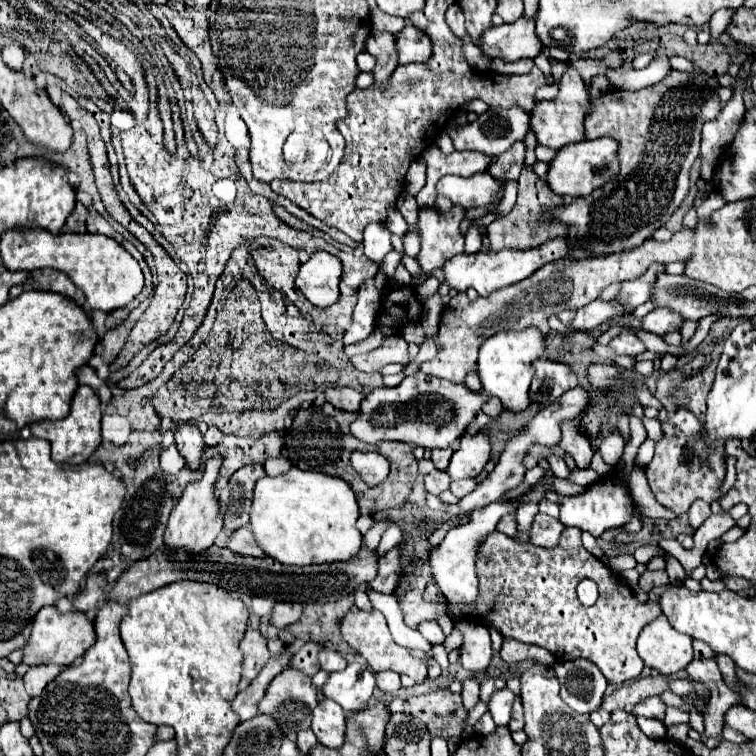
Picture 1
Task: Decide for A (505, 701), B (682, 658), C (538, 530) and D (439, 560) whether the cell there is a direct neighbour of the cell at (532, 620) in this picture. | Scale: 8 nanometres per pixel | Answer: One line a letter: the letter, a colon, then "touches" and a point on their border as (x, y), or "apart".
A: apart
B: touches (639, 636)
C: touches (547, 546)
D: touches (476, 569)

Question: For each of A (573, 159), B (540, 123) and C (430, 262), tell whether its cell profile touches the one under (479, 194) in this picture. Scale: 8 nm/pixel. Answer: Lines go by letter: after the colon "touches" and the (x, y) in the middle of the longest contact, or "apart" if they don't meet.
A: apart
B: apart
C: touches (460, 206)

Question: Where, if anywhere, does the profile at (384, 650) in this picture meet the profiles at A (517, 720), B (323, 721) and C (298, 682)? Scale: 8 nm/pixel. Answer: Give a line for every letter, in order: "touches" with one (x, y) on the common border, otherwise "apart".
A: apart
B: apart
C: apart

